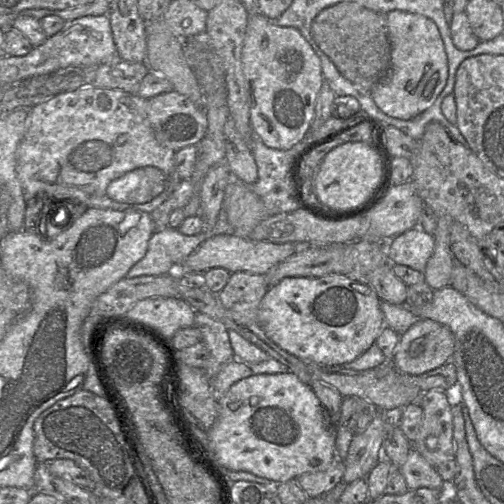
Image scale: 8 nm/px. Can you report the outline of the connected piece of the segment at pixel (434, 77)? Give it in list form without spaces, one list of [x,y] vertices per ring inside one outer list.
[[[391,10],[384,14],[390,43],[390,64],[385,76],[374,85],[370,94],[377,107],[390,117],[410,119],[430,107],[446,84],[448,76],[447,56],[436,24],[429,18]]]

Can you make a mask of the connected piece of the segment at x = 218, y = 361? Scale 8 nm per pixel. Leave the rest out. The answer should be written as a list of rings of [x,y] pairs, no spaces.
[[[201,312],[195,313],[194,326],[201,331],[202,342],[205,343],[210,351],[209,365],[202,370],[205,371],[211,385],[211,379],[213,379],[228,363],[230,363],[235,356],[230,343],[228,329],[221,321],[211,318]]]

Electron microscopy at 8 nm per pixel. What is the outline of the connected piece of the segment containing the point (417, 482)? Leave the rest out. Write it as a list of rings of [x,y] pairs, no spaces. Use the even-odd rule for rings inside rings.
[[[411,448],[406,462],[401,466],[408,490],[419,488],[431,488],[447,490],[441,476],[437,473],[436,467],[430,464],[419,452]]]

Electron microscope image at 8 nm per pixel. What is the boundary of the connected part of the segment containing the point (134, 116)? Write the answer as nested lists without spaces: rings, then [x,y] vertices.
[[[88,86],[57,94],[47,101],[30,108],[25,133],[15,151],[15,171],[26,202],[33,197],[44,197],[54,201],[78,202],[88,208],[135,209],[149,214],[153,212],[170,197],[181,182],[181,178],[177,173],[174,162],[174,153],[176,151],[162,146],[154,136],[147,115],[147,100],[122,90]]]

